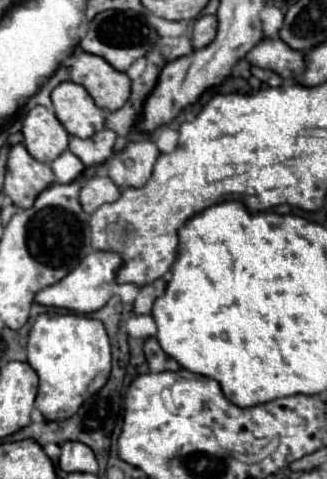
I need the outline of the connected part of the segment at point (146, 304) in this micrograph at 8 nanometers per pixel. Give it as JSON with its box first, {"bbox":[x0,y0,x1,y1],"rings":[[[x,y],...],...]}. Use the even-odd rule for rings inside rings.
{"bbox":[134,279,166,313],"rings":[[[156,279],[154,283],[148,283],[140,289],[136,301],[134,301],[134,311],[136,313],[150,313],[152,305],[158,297],[162,297],[166,291],[166,281],[164,279]]]}

